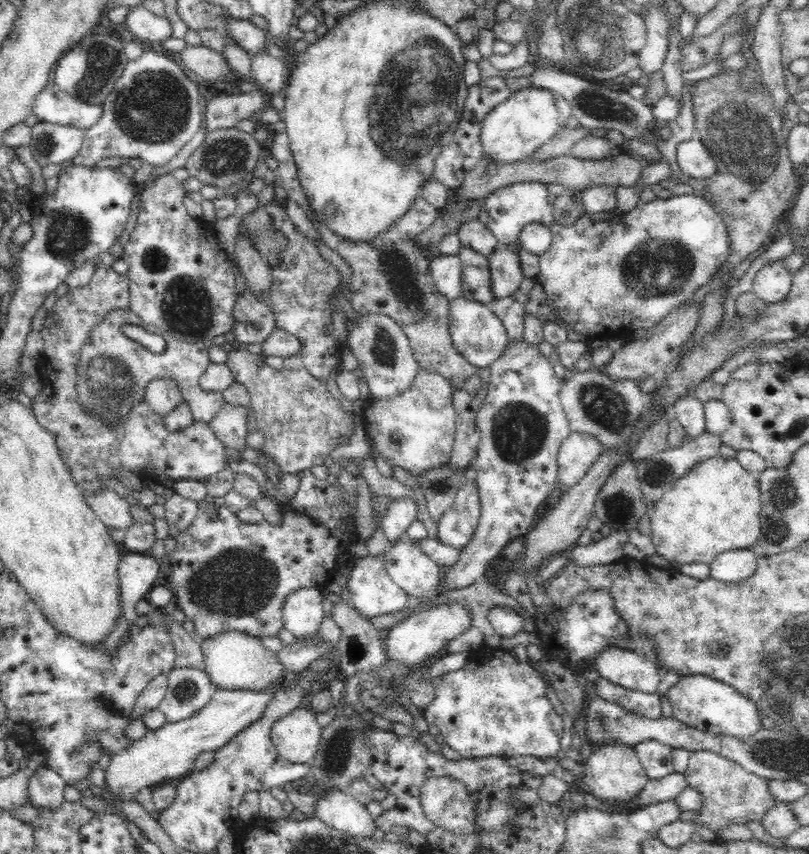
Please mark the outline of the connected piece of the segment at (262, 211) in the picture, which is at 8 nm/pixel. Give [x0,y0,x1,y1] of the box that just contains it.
[238,204,287,268]

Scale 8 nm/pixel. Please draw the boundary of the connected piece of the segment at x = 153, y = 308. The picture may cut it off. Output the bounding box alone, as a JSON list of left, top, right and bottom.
[122,174,238,342]

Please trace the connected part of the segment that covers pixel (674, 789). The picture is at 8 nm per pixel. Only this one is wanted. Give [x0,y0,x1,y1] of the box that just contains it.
[626,770,687,807]

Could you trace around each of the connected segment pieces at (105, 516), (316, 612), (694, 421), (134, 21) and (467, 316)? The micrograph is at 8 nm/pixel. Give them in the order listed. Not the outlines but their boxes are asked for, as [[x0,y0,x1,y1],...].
[[84,490,136,531],[282,587,324,636],[671,394,705,438],[123,5,172,45],[449,297,509,368]]

